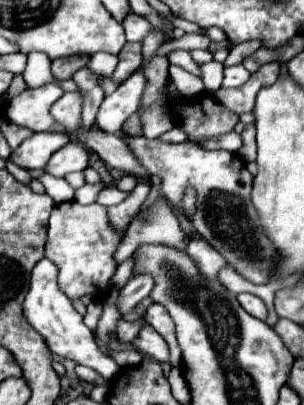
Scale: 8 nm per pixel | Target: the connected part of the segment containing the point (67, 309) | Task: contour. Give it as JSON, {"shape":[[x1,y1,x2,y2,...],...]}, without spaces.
{"shape":[[42,259,32,269,30,289,28,289,24,305,22,305,22,313,24,313,26,321,44,337,48,349,54,355,62,355,64,359,72,359,78,365,86,365,86,367,98,371,104,379,110,381,112,377,116,377,116,373,120,371,120,367,108,355,104,355,100,351,100,347,96,345,94,333,82,323,82,315,74,309,72,301,58,291,56,275,58,275,58,269,48,259]]}

